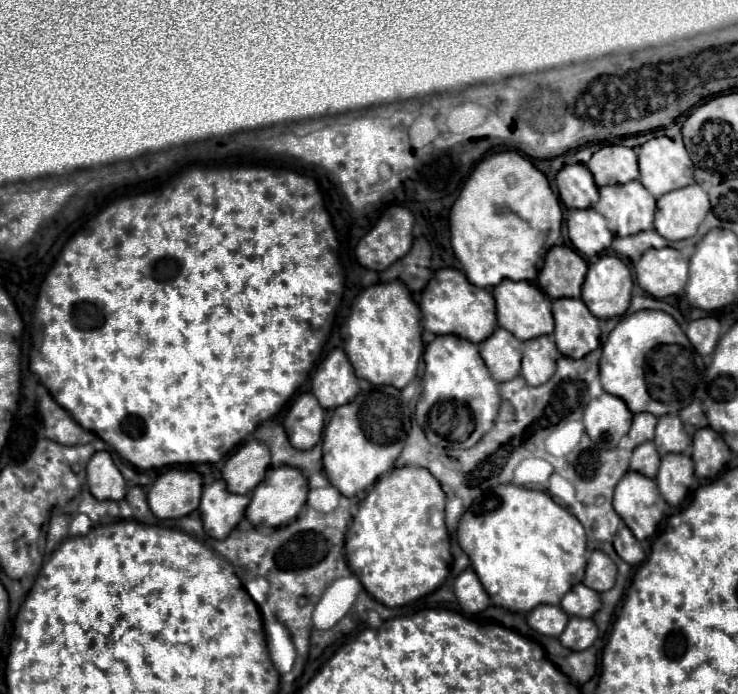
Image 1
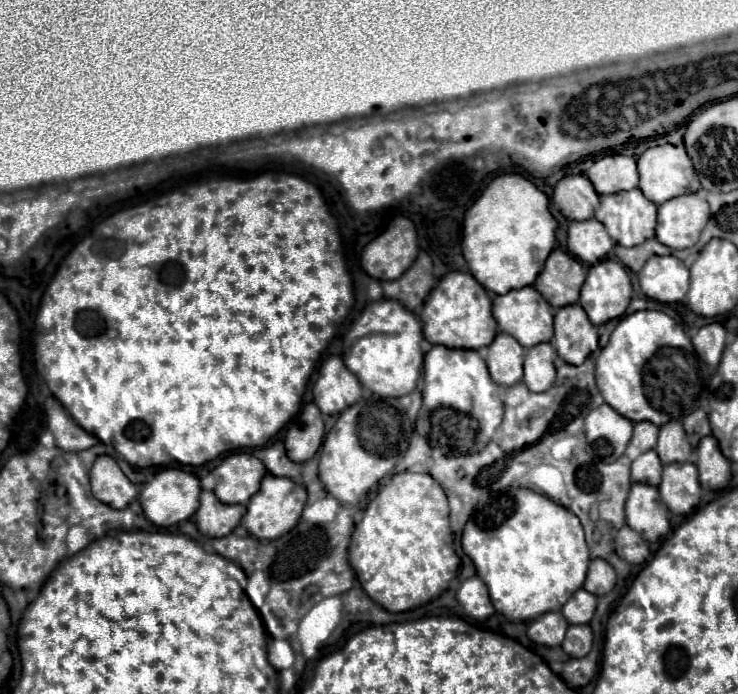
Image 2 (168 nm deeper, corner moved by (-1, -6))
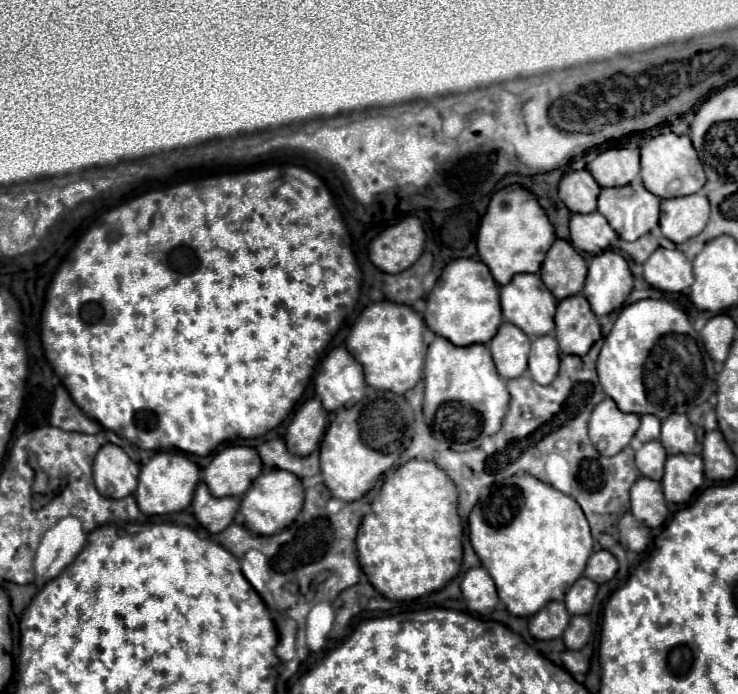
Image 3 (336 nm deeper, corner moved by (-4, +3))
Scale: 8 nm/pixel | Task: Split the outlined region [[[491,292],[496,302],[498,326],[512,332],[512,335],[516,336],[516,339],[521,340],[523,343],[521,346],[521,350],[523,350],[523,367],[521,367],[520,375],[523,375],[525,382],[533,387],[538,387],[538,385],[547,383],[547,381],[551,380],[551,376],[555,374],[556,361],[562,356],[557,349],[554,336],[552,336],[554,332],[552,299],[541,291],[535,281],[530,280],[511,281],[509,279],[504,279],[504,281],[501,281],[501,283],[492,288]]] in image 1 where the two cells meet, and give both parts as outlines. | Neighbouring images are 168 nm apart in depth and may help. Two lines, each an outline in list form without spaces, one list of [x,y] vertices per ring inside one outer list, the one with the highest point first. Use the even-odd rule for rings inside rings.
[[[504,279],[491,290],[496,302],[498,326],[512,332],[516,339],[527,341],[541,335],[552,335],[554,320],[552,315],[552,299],[547,297],[535,281],[511,281]]]
[[[541,335],[535,339],[522,341],[523,367],[521,374],[527,384],[533,387],[543,385],[555,374],[556,361],[562,354],[558,351],[554,336]]]

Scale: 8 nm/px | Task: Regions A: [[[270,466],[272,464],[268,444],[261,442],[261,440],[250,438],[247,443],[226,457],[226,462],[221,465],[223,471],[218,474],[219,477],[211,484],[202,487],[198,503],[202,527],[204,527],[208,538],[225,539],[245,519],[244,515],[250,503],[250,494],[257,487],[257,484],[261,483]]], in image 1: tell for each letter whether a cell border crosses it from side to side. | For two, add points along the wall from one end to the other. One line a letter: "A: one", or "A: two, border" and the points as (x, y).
A: two, border (219, 477), (224, 480), (225, 486), (230, 491), (249, 496)

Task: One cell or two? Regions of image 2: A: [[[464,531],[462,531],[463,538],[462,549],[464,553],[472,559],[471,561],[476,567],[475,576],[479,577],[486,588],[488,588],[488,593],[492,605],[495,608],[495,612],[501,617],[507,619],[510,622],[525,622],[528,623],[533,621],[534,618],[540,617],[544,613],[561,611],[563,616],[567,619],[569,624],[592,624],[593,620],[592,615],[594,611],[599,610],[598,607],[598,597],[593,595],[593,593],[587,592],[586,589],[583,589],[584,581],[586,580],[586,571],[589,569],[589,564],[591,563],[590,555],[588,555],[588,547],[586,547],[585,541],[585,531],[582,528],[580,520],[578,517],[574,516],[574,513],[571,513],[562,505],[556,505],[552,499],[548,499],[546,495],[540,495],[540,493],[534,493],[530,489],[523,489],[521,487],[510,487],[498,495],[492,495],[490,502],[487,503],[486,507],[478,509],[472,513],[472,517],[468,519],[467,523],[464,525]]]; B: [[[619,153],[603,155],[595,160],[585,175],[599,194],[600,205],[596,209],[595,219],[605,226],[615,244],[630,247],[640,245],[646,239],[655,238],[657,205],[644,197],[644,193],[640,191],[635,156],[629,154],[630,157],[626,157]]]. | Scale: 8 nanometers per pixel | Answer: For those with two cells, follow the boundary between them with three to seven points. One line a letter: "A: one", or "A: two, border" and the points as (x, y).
A: two, border (582, 588), (561, 607), (561, 610)
B: two, border (638, 188), (635, 187), (627, 191), (599, 195)

